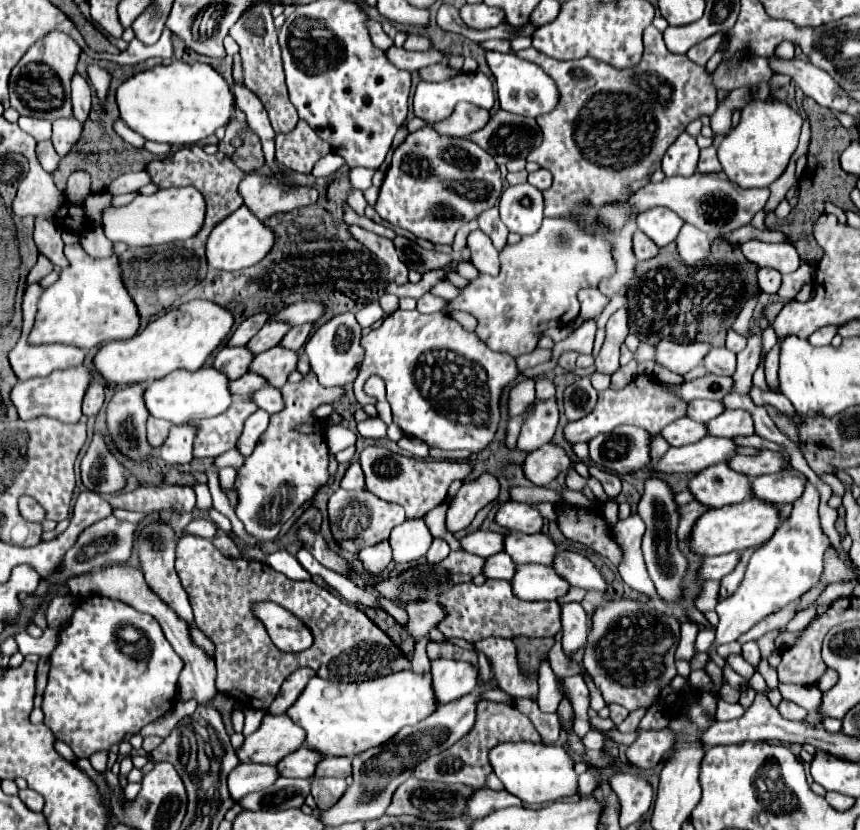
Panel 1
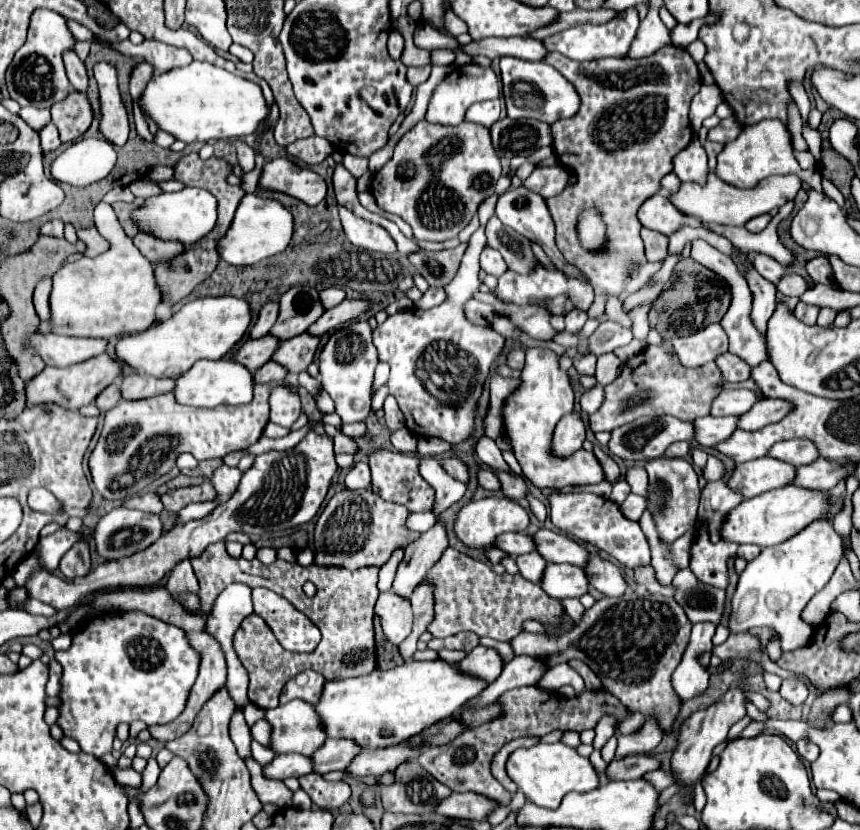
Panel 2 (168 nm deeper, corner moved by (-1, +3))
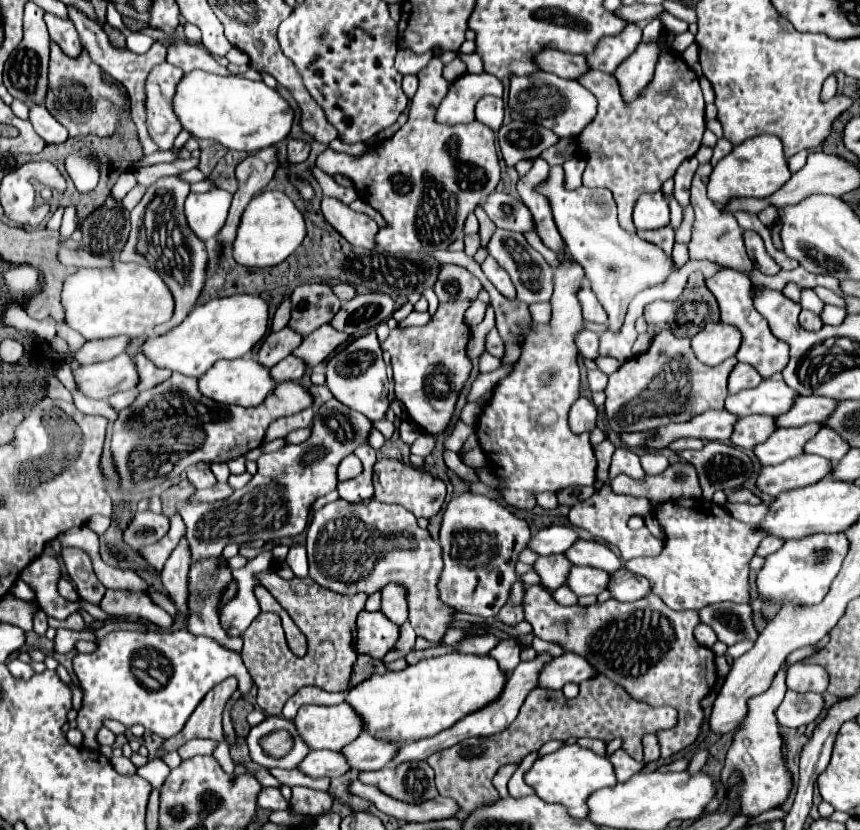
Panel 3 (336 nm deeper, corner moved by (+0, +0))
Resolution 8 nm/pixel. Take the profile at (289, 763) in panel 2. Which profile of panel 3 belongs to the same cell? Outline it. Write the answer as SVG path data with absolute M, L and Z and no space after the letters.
M313 750L301 764L299 770L311 778L337 778L349 772L349 762L341 752L333 750Z

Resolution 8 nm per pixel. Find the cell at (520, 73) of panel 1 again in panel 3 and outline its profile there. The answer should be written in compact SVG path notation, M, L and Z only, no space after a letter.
M541 72L531 76L513 76L509 92L509 110L513 120L525 120L541 124L553 130L557 136L579 136L583 126L591 124L597 114L597 98L575 80L559 78L557 74Z

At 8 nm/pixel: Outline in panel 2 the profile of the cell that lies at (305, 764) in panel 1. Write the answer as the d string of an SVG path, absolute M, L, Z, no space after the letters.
M326 739L324 747L320 747L320 751L314 751L314 755L310 755L314 771L322 771L320 775L328 773L328 771L336 771L336 769L346 769L346 765L350 763L350 759L360 751L360 747L354 741L348 739Z

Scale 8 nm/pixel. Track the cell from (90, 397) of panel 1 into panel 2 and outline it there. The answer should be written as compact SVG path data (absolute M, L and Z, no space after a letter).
M112 383L112 385L108 385L108 387L96 397L94 405L96 405L102 413L106 413L106 411L112 409L118 401L120 401L120 389L118 389L116 383Z

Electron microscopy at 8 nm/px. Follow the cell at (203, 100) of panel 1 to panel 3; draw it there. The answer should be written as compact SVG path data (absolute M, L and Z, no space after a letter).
M193 70L177 84L173 98L175 114L183 128L203 140L215 140L229 150L257 152L285 140L291 132L295 112L289 102L263 80L253 82L243 76L217 76Z

